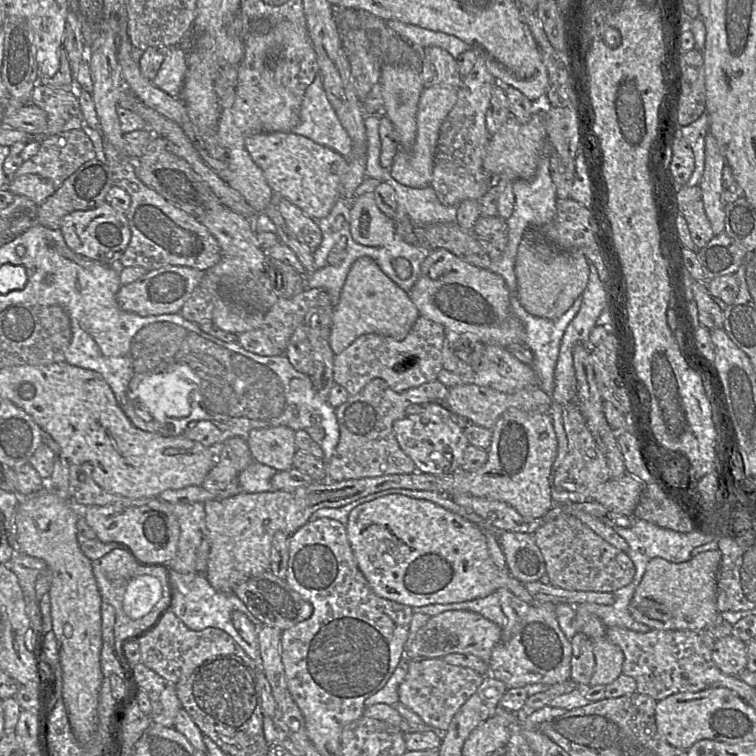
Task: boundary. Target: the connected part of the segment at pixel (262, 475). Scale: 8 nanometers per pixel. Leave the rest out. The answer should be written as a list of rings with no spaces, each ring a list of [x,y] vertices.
[[[253,462],[241,471],[237,479],[234,479],[227,488],[220,491],[216,498],[224,499],[239,493],[253,494],[279,491],[273,489],[271,484],[271,479],[277,472],[270,466]]]

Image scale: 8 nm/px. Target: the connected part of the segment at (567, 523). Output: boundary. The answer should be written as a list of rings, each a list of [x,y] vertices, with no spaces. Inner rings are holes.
[[[561,514],[533,533],[540,549],[549,584],[567,590],[614,593],[628,585],[635,566],[628,554],[609,544],[572,514]]]

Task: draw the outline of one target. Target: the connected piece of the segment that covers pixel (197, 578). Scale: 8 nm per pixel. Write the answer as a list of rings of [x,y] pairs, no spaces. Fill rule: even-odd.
[[[205,574],[185,575],[183,577],[173,577],[174,582],[179,587],[171,610],[173,614],[181,620],[184,625],[192,631],[201,631],[207,628],[217,628],[223,630],[229,634],[235,642],[241,646],[242,649],[256,662],[261,661],[261,655],[259,651],[258,641],[257,646],[250,646],[238,633],[233,621],[232,613],[234,611],[240,611],[244,613],[250,620],[256,624],[262,624],[252,618],[249,611],[243,602],[234,593],[220,593],[214,590],[214,588],[208,582]]]

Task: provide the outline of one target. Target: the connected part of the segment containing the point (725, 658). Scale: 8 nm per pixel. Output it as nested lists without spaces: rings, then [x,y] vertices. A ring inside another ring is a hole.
[[[731,634],[715,641],[712,659],[721,672],[738,676],[746,669],[747,644]]]

